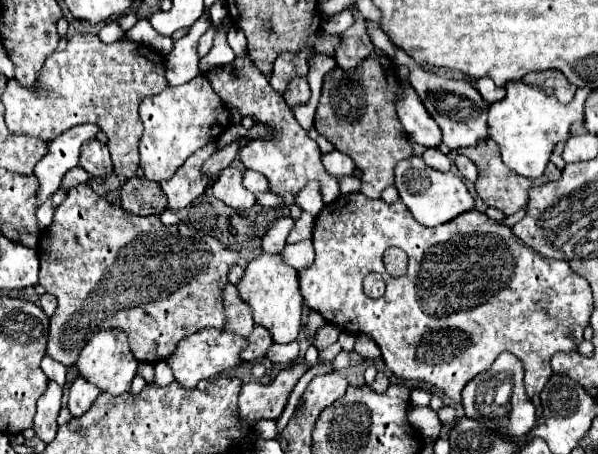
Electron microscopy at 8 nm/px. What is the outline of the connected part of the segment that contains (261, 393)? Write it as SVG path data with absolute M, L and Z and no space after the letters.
M302 361L282 369L270 385L244 383L240 391L240 427L254 429L260 419L278 419L298 379L312 365Z

